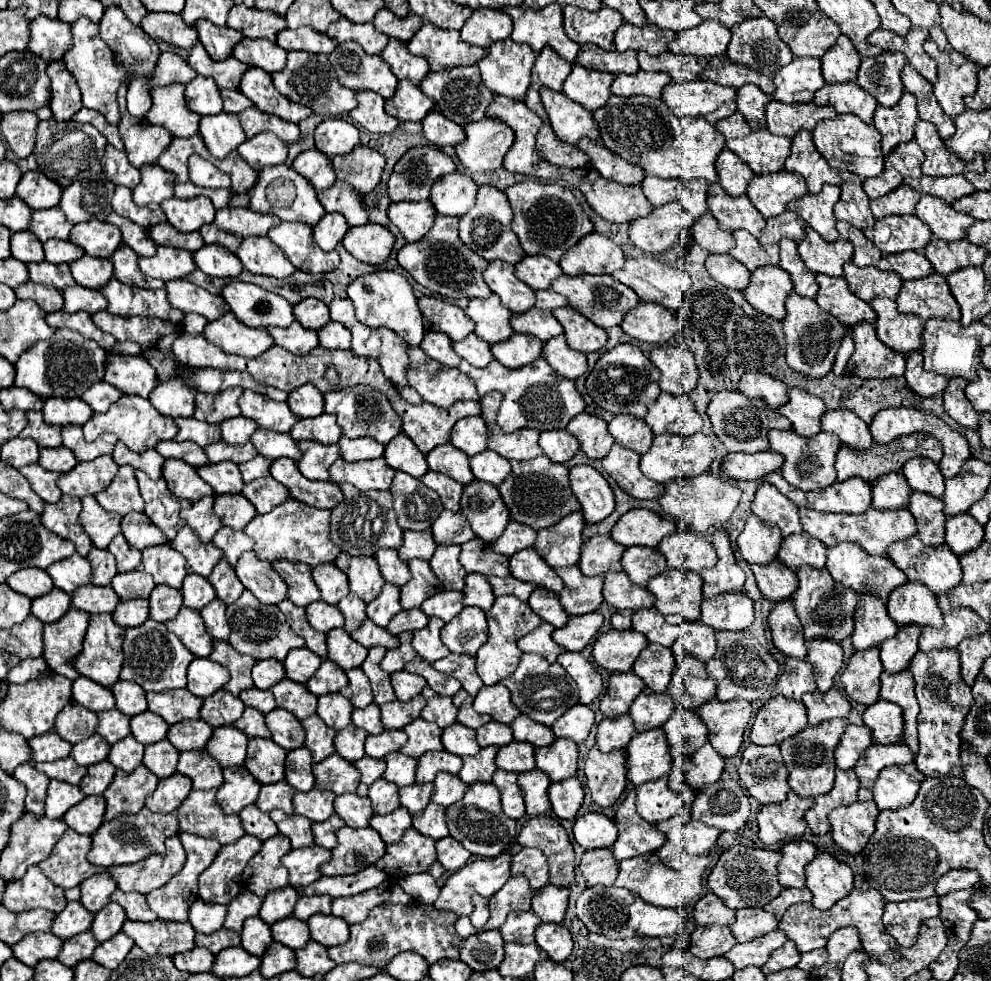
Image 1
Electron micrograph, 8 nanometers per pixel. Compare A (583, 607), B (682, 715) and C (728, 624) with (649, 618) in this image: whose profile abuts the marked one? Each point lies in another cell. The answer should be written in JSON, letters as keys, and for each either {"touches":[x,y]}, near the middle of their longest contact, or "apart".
{"A":"apart","B":"apart","C":"apart"}

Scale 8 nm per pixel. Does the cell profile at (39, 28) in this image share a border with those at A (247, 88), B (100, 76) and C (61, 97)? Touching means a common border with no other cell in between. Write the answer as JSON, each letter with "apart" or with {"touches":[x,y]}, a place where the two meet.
{"A":"apart","B":{"touches":[71,43]},"C":{"touches":[55,60]}}

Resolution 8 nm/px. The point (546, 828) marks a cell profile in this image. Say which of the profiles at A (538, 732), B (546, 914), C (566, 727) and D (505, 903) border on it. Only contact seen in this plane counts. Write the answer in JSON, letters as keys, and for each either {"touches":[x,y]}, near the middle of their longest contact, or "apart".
{"A":"apart","B":{"touches":[558,885]},"C":"apart","D":"apart"}

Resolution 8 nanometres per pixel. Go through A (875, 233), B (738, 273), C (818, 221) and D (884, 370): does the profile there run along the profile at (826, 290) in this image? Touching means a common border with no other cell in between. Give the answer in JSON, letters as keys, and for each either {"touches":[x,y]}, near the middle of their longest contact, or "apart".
{"A":"apart","B":"apart","C":"apart","D":{"touches":[862,322]}}

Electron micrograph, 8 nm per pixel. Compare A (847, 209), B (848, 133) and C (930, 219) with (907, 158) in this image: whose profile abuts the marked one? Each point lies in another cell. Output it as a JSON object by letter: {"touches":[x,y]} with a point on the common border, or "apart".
{"A":{"touches":[865,191]},"B":{"touches":[878,174]},"C":"apart"}

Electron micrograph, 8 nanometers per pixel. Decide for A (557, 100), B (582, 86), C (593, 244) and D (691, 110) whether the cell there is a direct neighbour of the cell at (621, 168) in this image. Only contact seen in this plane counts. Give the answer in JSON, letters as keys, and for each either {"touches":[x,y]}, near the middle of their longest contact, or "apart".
{"A":{"touches":[588,139]},"B":"apart","C":"apart","D":"apart"}

